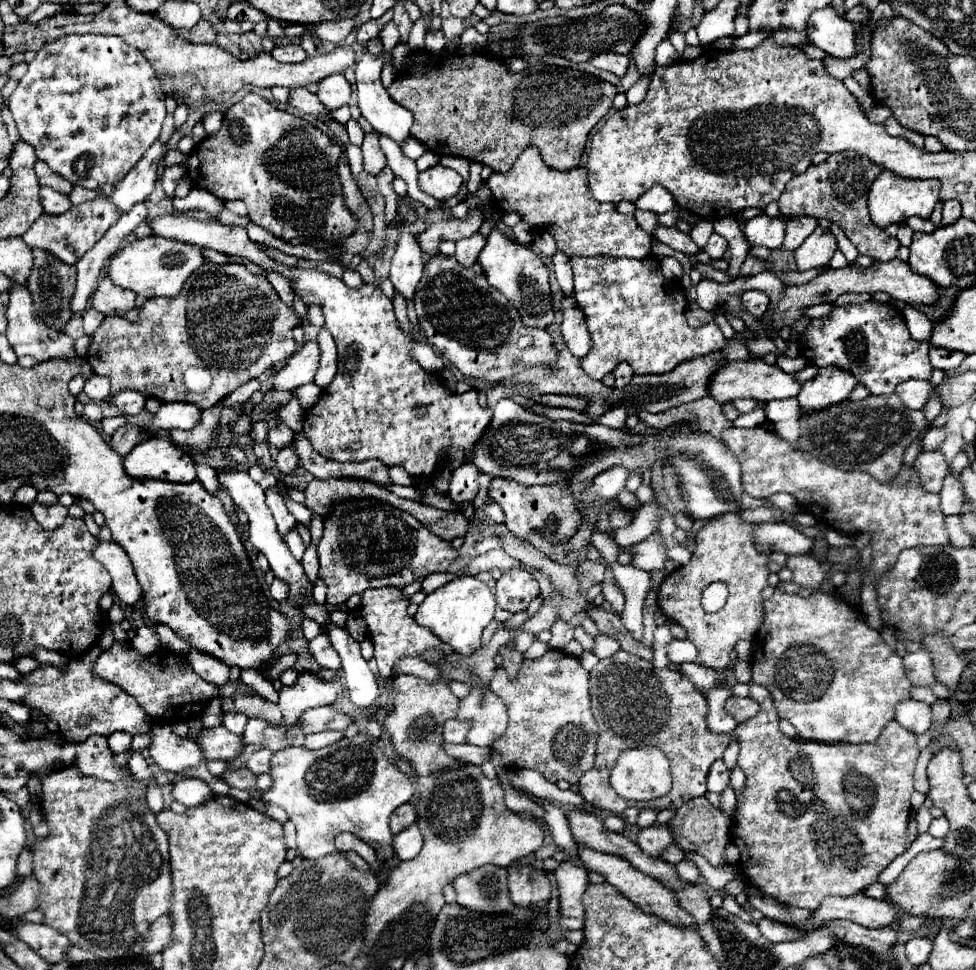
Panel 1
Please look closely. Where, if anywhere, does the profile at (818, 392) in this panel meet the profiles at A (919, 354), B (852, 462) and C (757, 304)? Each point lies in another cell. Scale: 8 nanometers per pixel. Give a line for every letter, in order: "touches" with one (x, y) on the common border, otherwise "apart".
A: touches (841, 370)
B: touches (825, 408)
C: apart

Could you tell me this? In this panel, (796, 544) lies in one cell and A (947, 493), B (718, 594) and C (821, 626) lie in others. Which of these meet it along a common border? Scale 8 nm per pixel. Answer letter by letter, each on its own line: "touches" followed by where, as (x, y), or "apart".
A: apart
B: apart
C: apart

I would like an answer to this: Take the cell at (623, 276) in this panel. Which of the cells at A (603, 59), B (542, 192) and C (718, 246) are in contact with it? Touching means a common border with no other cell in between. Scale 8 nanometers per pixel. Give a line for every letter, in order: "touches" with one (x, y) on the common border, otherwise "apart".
A: apart
B: touches (610, 258)
C: apart

